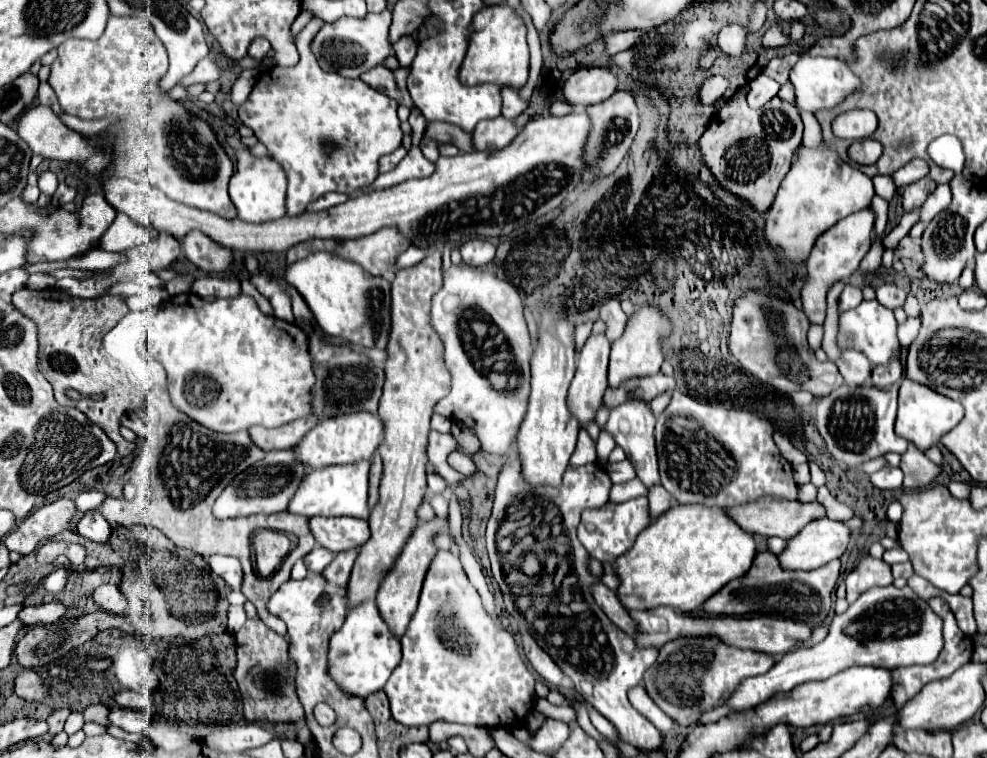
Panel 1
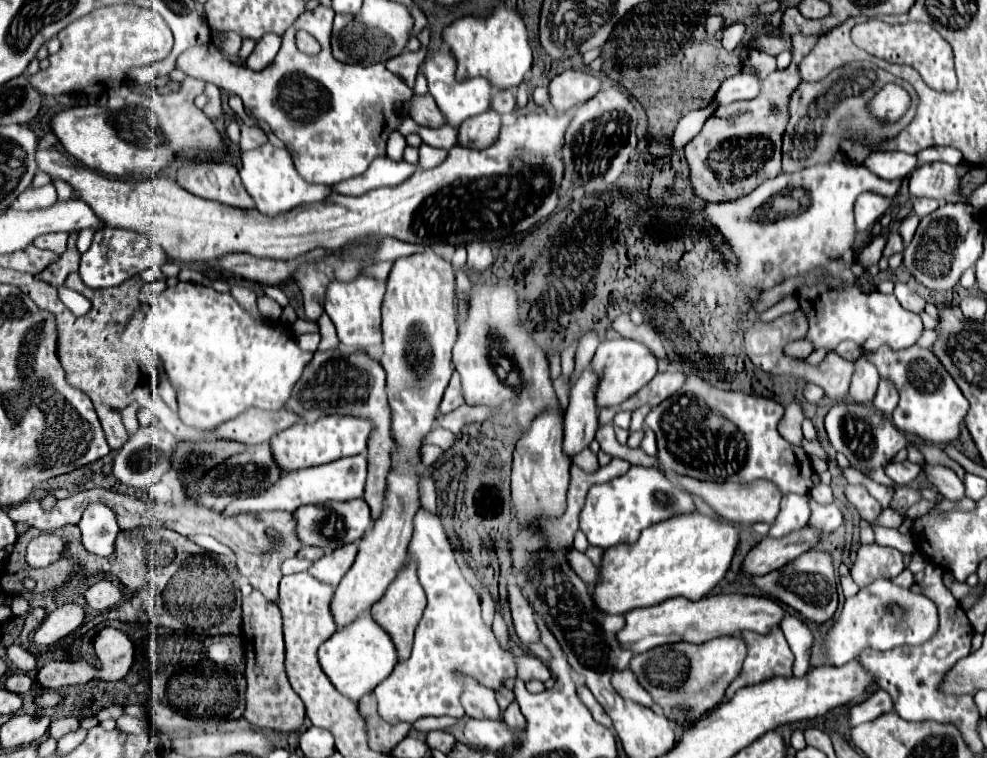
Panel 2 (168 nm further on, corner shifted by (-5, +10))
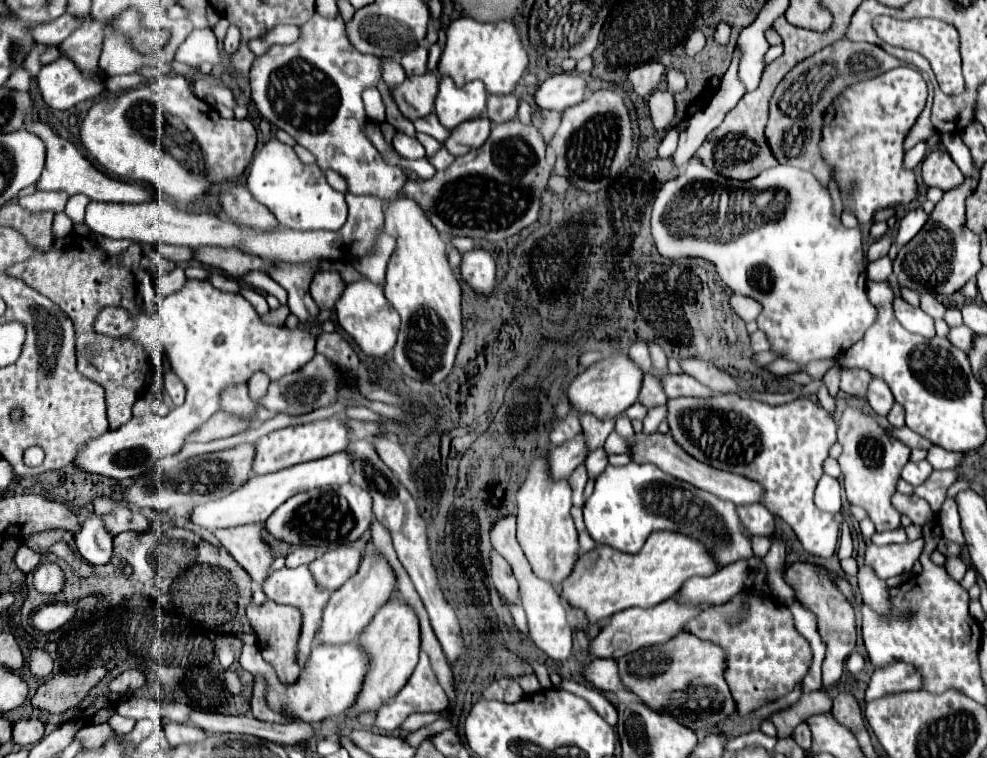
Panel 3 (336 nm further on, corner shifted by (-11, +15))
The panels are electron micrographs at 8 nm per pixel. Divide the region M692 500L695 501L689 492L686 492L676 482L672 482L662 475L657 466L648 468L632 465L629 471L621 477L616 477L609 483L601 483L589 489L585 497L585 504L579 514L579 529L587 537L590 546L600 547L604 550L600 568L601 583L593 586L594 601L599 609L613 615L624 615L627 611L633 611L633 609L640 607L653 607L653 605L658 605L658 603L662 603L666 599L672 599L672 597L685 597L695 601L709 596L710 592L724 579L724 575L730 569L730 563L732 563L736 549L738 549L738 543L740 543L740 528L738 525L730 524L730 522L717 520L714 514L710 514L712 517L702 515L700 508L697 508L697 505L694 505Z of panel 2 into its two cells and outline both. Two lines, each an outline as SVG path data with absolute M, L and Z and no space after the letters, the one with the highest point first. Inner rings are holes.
M632 465L621 477L589 489L579 514L579 529L587 537L590 546L602 550L619 544L631 544L639 539L643 529L676 514L695 511L697 505L692 500L695 501L689 492L662 475L657 466Z
M700 508L676 514L643 529L639 539L634 543L619 544L605 549L600 568L601 583L593 586L593 596L597 607L606 613L624 615L627 611L640 607L653 607L672 597L685 597L695 601L709 596L730 569L730 563L740 543L738 525L719 521L716 515L710 515L712 517L702 515Z

